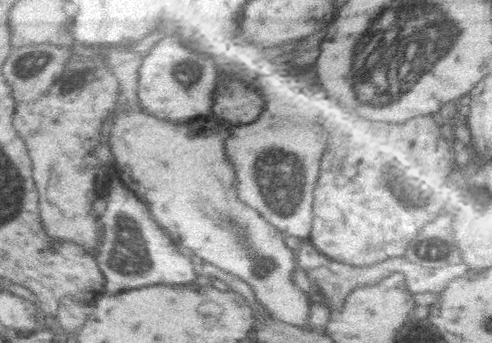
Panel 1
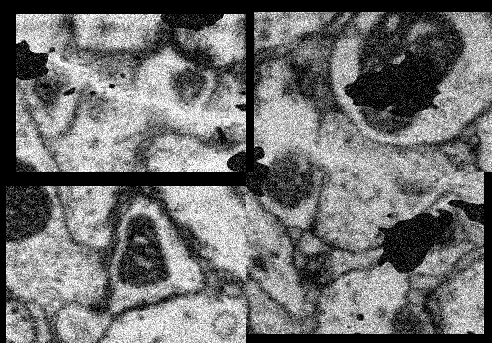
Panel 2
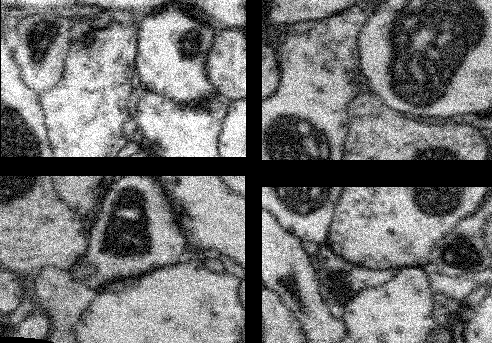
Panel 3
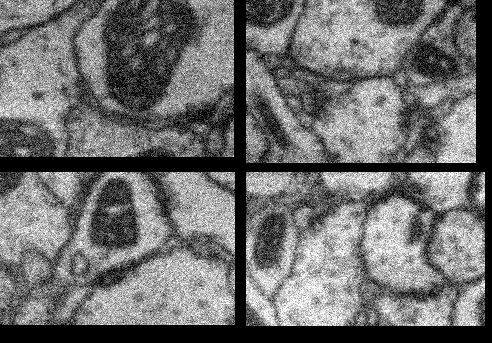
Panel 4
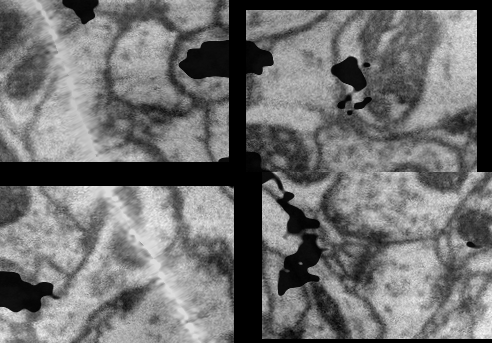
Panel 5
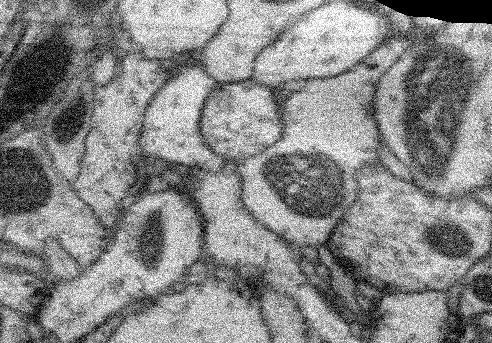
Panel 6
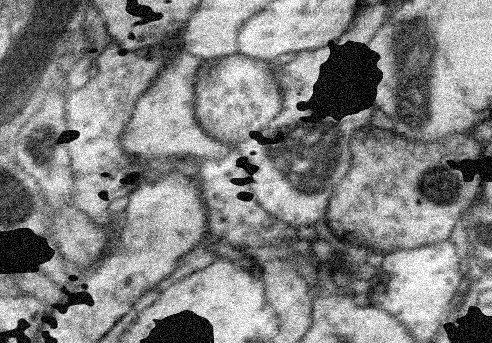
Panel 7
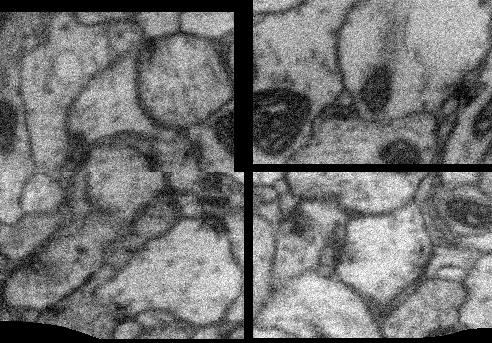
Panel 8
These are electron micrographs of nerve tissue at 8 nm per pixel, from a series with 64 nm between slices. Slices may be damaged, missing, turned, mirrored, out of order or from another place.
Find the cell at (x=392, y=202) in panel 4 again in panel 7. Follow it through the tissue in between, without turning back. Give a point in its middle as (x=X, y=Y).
(x=166, y=120)

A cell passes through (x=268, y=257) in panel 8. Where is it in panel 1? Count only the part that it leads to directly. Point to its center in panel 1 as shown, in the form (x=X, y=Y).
(x=289, y=342)

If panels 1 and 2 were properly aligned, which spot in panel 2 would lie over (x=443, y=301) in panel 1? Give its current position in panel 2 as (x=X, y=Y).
(x=435, y=285)

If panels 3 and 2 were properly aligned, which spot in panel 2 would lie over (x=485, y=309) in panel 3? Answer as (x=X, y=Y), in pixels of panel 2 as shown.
(x=468, y=287)

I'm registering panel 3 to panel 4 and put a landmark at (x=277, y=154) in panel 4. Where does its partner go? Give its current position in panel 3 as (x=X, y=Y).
(x=310, y=341)

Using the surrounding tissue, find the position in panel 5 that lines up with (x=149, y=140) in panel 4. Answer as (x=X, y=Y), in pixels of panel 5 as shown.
(x=404, y=150)

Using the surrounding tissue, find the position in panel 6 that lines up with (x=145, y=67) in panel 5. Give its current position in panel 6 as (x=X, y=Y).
(x=181, y=116)

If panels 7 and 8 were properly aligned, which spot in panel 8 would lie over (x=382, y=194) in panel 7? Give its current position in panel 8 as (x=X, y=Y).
(x=341, y=159)

